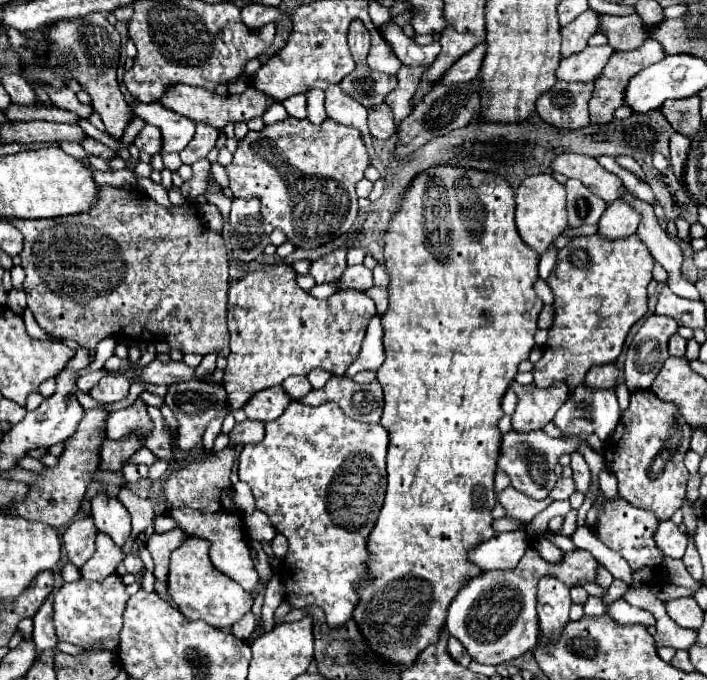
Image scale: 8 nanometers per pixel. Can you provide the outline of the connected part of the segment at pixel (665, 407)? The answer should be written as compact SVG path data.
M651 390L633 392L629 408L611 438L603 442L607 470L619 482L619 496L629 504L651 510L661 522L669 520L683 500L689 472L683 466L683 456L689 450L691 428L673 402L663 402Z

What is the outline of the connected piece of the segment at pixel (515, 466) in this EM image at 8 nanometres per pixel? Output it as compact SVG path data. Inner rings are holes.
M509 430L501 438L501 454L497 458L497 468L503 470L511 478L513 488L517 488L519 492L527 494L529 498L541 500L541 498L549 496L551 488L557 482L555 466L557 466L559 456L575 452L579 444L581 444L579 438L569 438L569 440L551 438L545 430L531 430L531 432Z

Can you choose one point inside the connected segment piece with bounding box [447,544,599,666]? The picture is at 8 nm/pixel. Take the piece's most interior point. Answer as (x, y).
(494, 615)

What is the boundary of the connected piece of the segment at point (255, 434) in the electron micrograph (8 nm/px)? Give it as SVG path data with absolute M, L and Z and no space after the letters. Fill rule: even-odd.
M245 420L241 424L235 424L235 428L231 430L229 434L229 444L231 448L235 450L241 450L243 446L247 444L259 444L265 436L265 430L263 430L263 422L251 422L251 420Z

